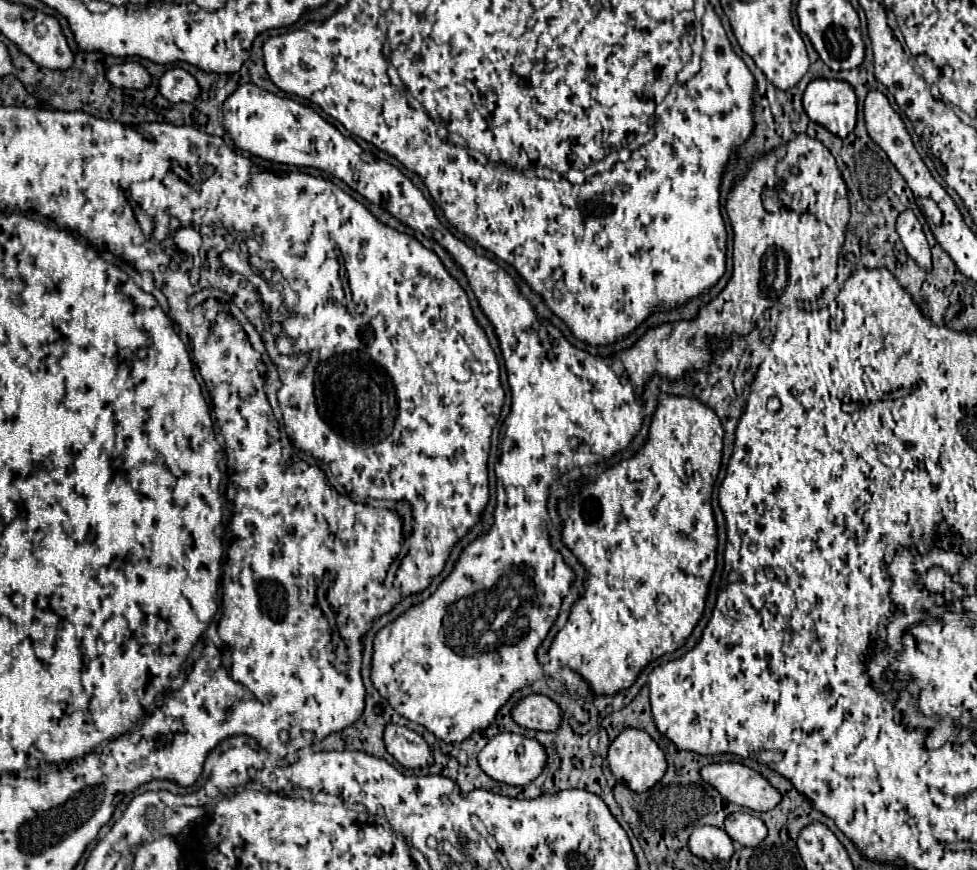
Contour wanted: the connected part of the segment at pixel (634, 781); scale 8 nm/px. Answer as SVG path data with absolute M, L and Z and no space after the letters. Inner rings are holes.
M626 728L612 744L608 750L608 766L610 772L618 782L624 782L630 790L634 792L644 792L650 790L666 772L666 758L662 750L656 746L656 742L644 732L636 728Z

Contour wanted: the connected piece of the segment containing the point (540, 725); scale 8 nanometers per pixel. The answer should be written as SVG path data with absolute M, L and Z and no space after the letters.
M530 694L516 702L516 706L510 710L512 720L528 730L542 730L542 732L554 732L560 726L560 708L542 694Z

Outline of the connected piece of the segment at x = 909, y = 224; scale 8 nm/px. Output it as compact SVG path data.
M906 210L904 214L900 214L898 222L896 222L900 240L906 248L906 252L916 260L918 266L924 266L928 270L928 266L932 266L930 262L930 246L926 242L926 236L922 232L922 224L918 222L918 218L914 216L912 210Z

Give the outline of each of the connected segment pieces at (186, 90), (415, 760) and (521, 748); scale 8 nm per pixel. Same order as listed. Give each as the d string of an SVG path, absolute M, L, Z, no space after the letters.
M172 68L158 80L160 94L170 102L194 102L200 94L198 82L182 68Z
M386 724L384 728L386 750L404 766L404 768L424 768L432 764L430 746L414 730L398 724Z
M502 732L502 734L490 738L488 744L480 750L478 764L496 782L504 782L510 786L524 786L524 784L530 784L542 772L542 768L546 764L546 750L534 738Z

